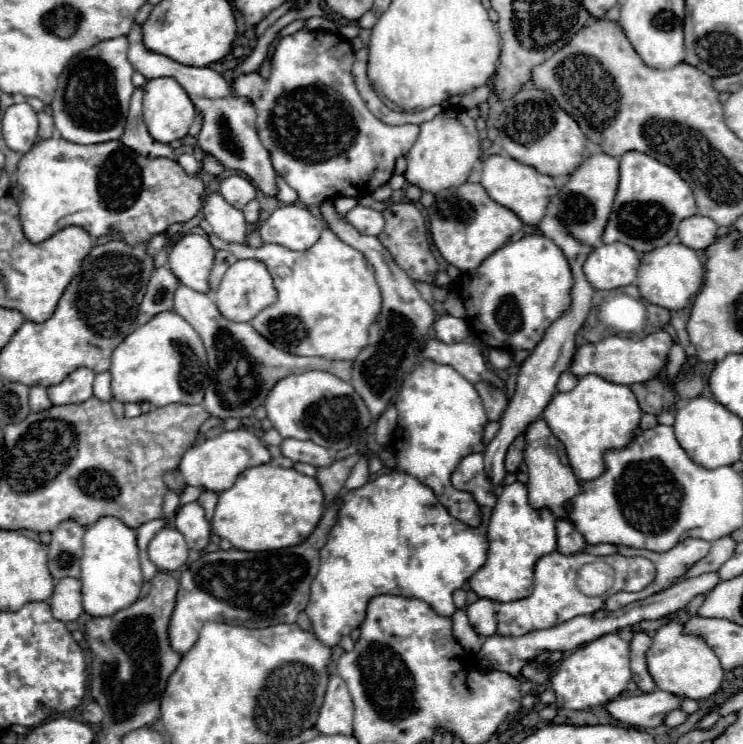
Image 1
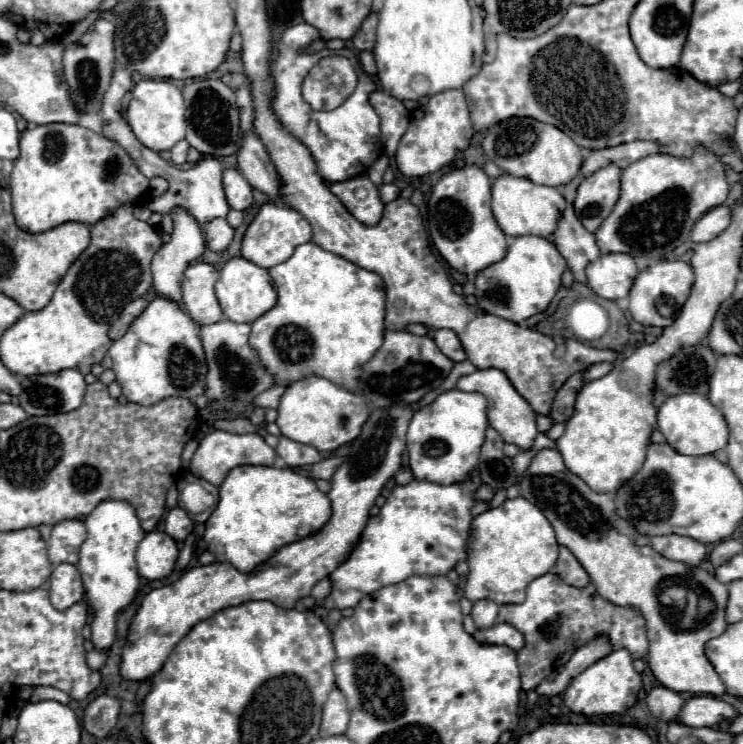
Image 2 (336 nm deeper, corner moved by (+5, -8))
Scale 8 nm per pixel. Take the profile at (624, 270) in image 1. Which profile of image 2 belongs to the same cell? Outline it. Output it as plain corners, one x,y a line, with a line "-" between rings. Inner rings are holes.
605,254
587,266
587,282
593,292
607,300
625,298
639,274
629,254

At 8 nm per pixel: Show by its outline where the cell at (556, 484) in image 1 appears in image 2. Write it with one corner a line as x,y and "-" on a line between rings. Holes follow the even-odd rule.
541,450
531,460
529,468
523,474
521,482
521,496
543,508
545,518
551,522
557,542
567,546
581,566
591,576
591,582
599,590
603,598
607,598
615,606
631,606
637,608
639,614
645,618
647,638
649,638
649,654
647,662
653,676
669,690
675,692
689,692
689,694
709,694
709,696
723,696
727,690
717,676
715,668
711,666
709,658
705,656
705,642
717,638
725,632
725,606
727,606
727,584
719,582
715,574
707,572
701,566
687,566
683,562
671,562
661,554
655,554
651,546
637,546
637,530
625,520
619,518
615,510
615,496
613,494
599,494
593,492
579,476
571,474
563,458
557,450
-
707,600
713,600
713,608
707,608

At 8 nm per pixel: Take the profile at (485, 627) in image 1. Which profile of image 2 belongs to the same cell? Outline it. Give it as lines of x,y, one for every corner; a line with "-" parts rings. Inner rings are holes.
479,600
479,602
475,602
471,616
473,616
477,628
489,628
489,626
495,624
497,612
499,612
499,606
495,602
491,602
491,600

